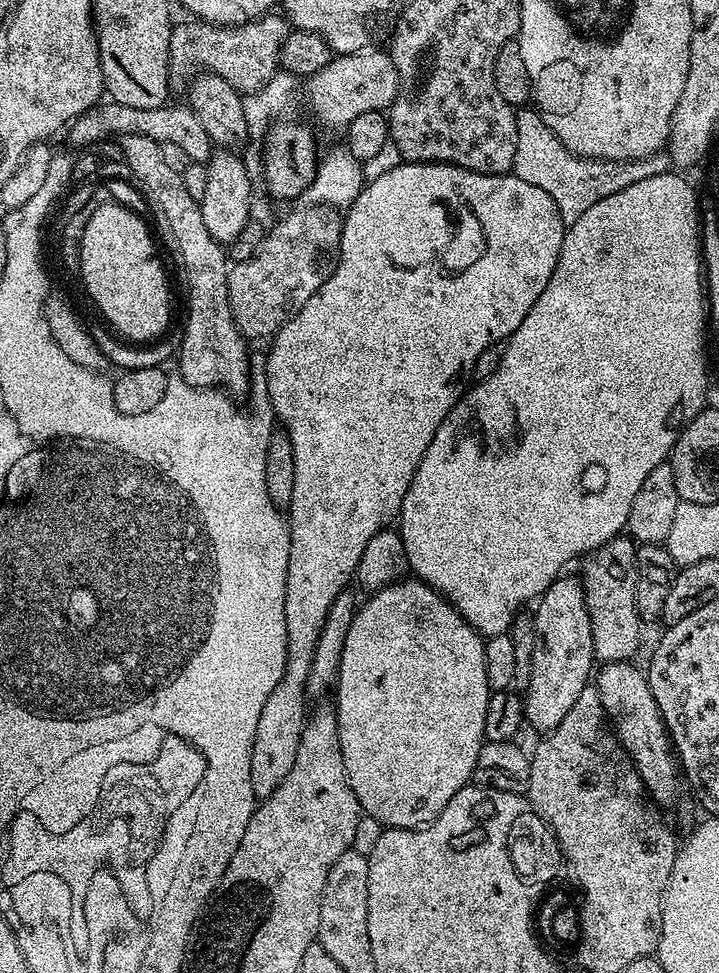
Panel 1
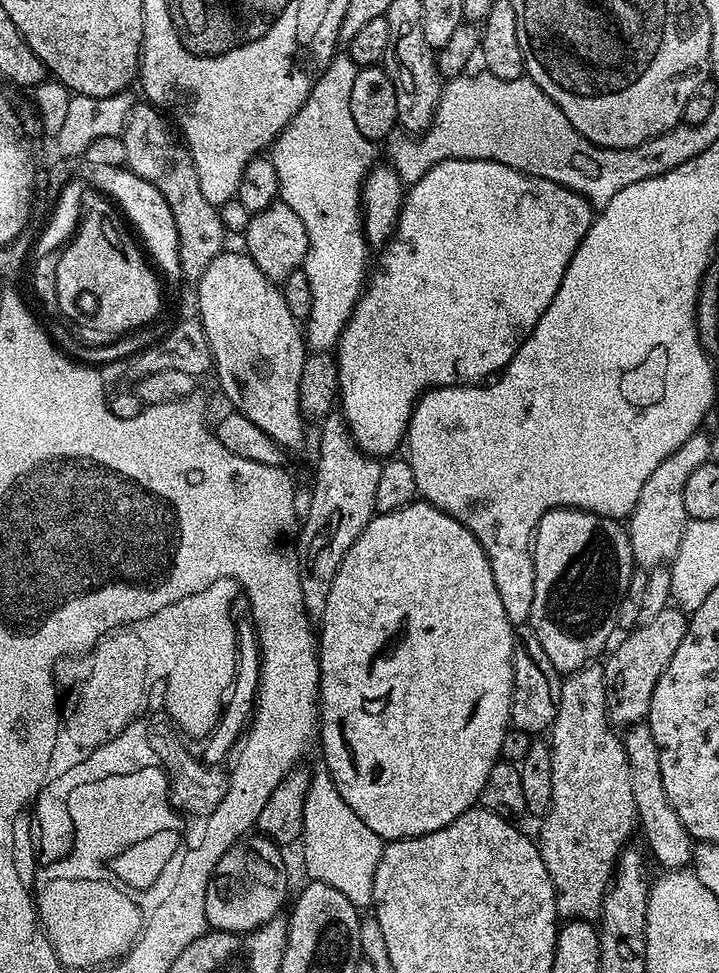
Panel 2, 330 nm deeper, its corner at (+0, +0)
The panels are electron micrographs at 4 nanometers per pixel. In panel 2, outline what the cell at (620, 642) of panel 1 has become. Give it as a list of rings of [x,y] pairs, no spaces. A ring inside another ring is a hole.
[[[644,722],[631,725],[631,727],[629,727],[625,732],[628,733],[626,734],[623,733],[622,739],[624,741],[624,749],[626,750],[626,762],[630,766],[630,786],[631,788],[634,789],[634,806],[636,807],[636,819],[638,821],[639,831],[641,833],[644,831],[644,840],[646,843],[648,843],[648,848],[649,848],[649,849],[647,848],[647,851],[650,853],[650,856],[651,856],[650,851],[652,851],[652,856],[654,859],[657,860],[658,863],[661,864],[662,866],[661,869],[664,870],[687,869],[692,862],[692,850],[694,847],[694,841],[692,835],[690,835],[690,833],[688,833],[688,831],[686,830],[686,826],[682,826],[682,822],[678,818],[678,814],[674,810],[674,806],[670,806],[670,802],[666,798],[666,786],[662,786],[662,766],[660,765],[660,751],[658,750],[658,742],[654,742],[654,734],[651,732],[650,729],[648,729],[647,723]]]

